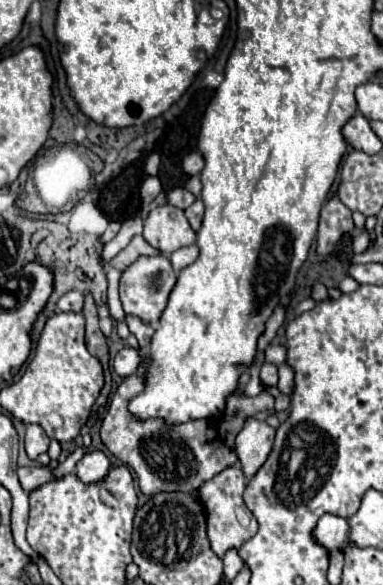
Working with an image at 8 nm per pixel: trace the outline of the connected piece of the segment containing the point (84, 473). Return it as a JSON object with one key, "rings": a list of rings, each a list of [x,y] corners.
{"rings":[[[95,450],[95,452],[89,452],[85,454],[79,462],[77,462],[77,468],[75,468],[75,476],[85,482],[85,484],[93,484],[97,480],[101,480],[107,472],[109,472],[111,464],[107,460],[107,456],[101,452],[101,450]]]}

